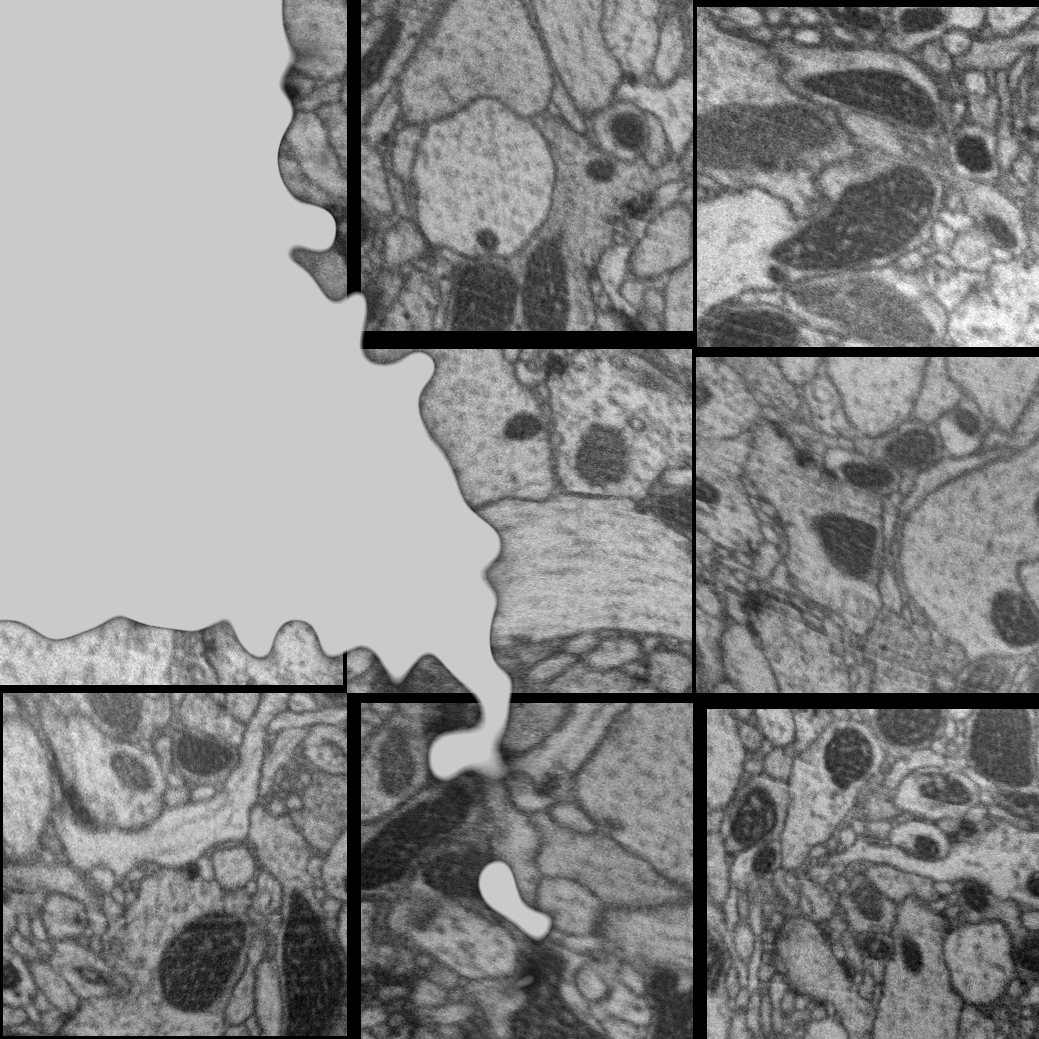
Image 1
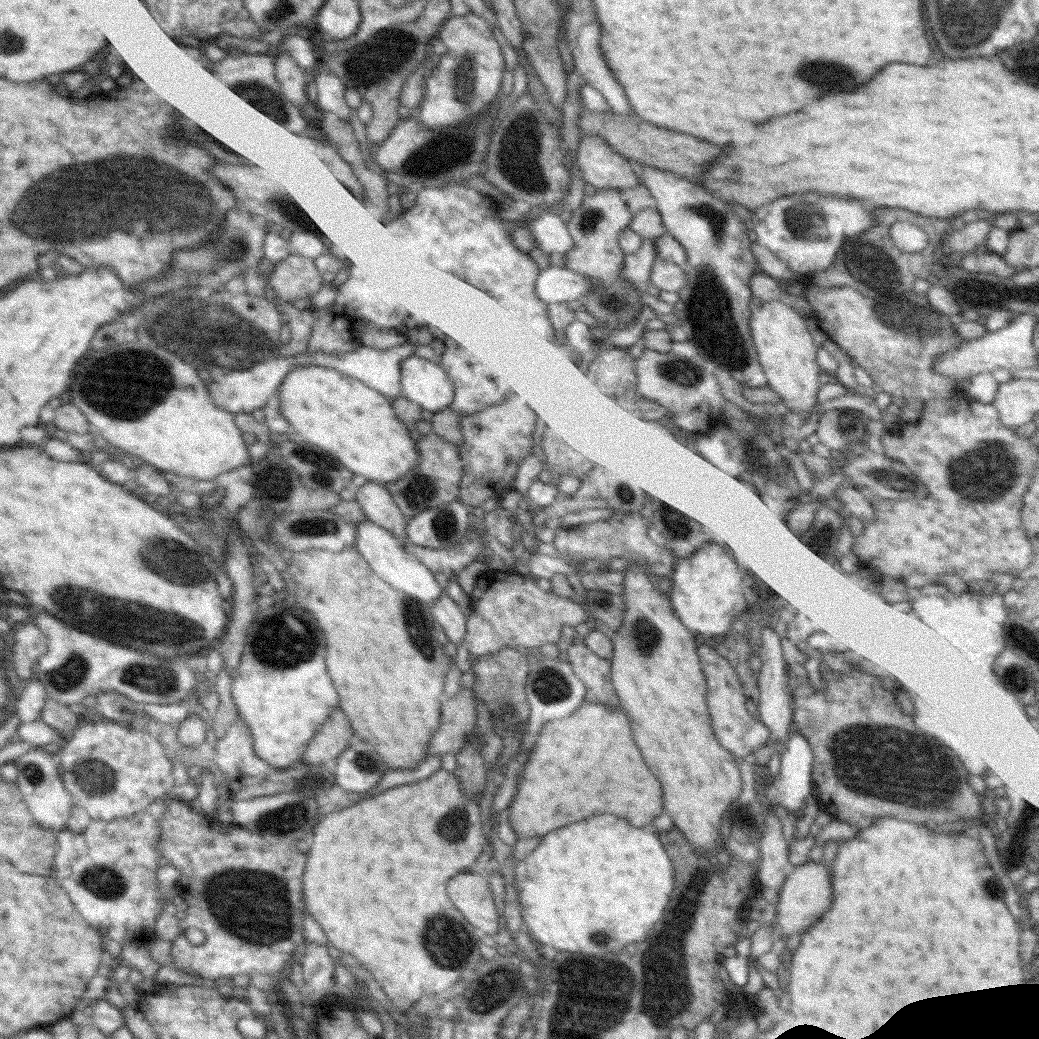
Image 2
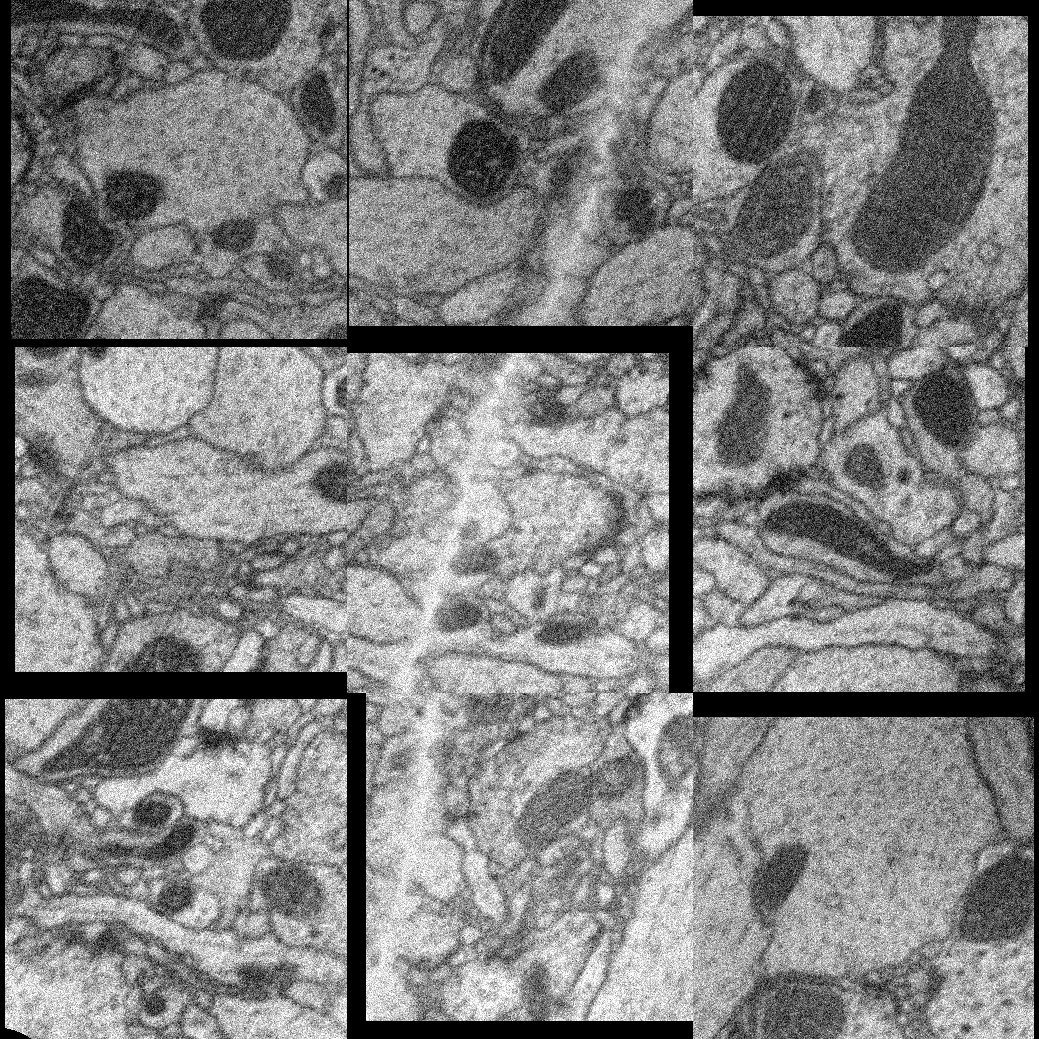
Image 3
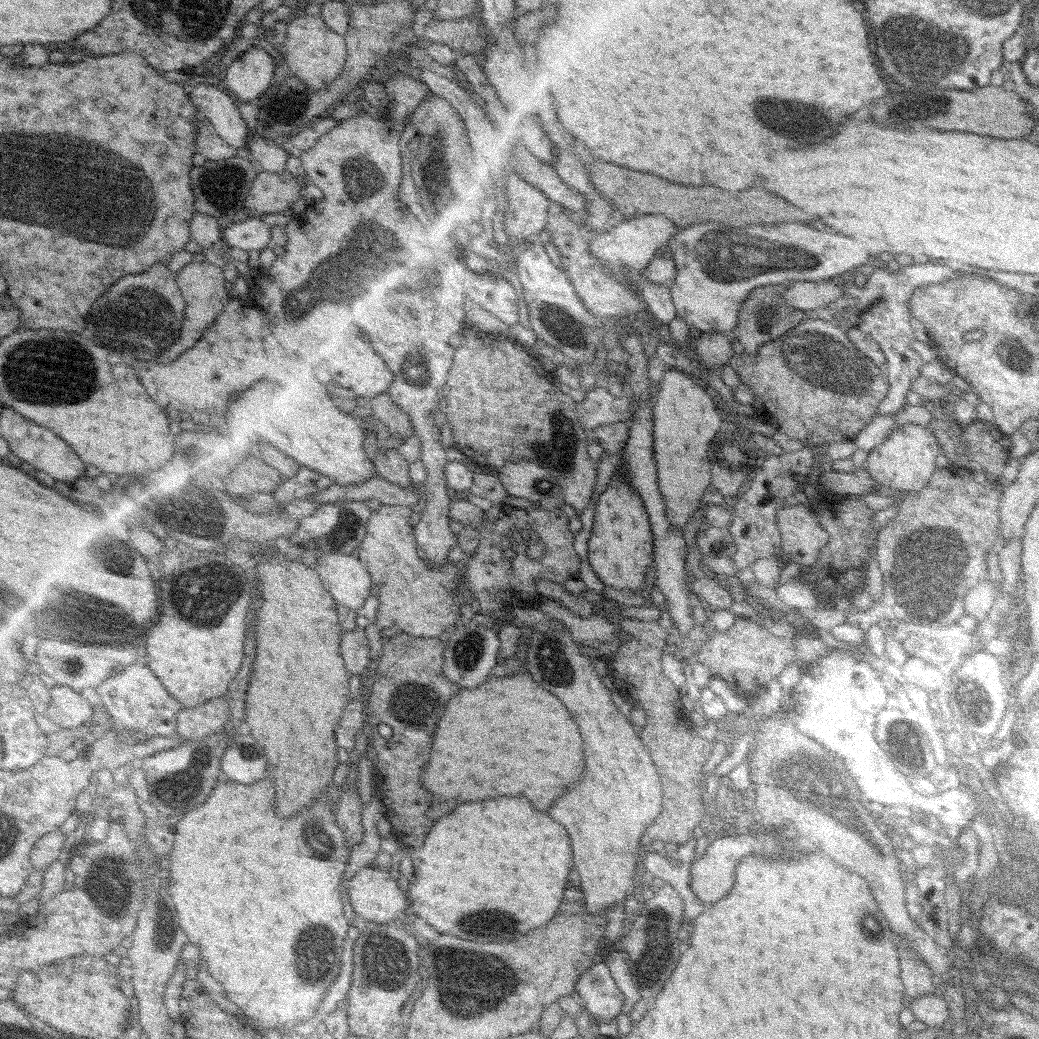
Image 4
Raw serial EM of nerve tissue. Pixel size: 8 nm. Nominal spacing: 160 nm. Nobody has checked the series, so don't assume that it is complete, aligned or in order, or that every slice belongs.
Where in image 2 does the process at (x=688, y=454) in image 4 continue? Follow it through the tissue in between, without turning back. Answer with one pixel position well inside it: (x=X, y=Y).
(x=785, y=348)

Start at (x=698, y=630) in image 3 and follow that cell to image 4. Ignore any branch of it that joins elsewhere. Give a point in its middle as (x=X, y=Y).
(x=635, y=242)

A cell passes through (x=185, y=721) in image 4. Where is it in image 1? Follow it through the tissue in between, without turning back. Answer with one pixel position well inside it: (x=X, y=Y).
(x=940, y=392)

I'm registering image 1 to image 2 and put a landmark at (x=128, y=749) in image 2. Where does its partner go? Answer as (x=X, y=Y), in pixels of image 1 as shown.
(x=718, y=367)

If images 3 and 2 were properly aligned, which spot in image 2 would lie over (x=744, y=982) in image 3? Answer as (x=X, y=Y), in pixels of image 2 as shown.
(x=968, y=73)

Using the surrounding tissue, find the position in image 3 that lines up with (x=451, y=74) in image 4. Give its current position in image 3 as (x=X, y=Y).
(x=912, y=574)

